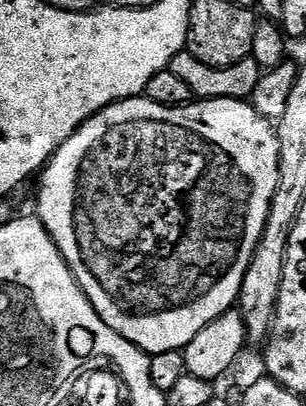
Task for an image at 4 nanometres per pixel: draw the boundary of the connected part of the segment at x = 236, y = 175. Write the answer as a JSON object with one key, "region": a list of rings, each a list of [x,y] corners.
{"region":[[[145,96],[123,98],[121,102],[114,102],[112,105],[104,107],[99,114],[93,114],[84,125],[78,128],[75,134],[68,136],[68,140],[64,140],[64,144],[58,146],[58,150],[51,156],[49,162],[46,163],[44,169],[41,171],[40,179],[41,178],[42,183],[38,186],[38,211],[36,211],[36,217],[38,221],[41,222],[42,227],[50,233],[50,239],[53,240],[56,244],[56,248],[62,253],[62,258],[68,264],[68,268],[71,272],[74,273],[74,279],[80,284],[80,288],[88,296],[92,308],[96,308],[100,320],[104,320],[104,324],[108,324],[108,328],[112,328],[112,332],[124,336],[124,340],[128,340],[132,345],[139,346],[147,356],[159,354],[160,352],[172,352],[173,350],[185,351],[186,345],[188,345],[209,322],[215,322],[220,315],[225,314],[226,311],[231,309],[238,301],[238,293],[242,287],[244,272],[248,272],[248,264],[252,260],[256,244],[264,232],[264,224],[268,220],[272,196],[276,196],[276,184],[280,180],[280,144],[278,143],[278,132],[272,125],[271,119],[260,116],[260,112],[256,110],[254,105],[246,100],[234,98],[207,98],[205,100],[195,100],[188,106],[165,106],[164,104],[156,104],[152,99]]]}

